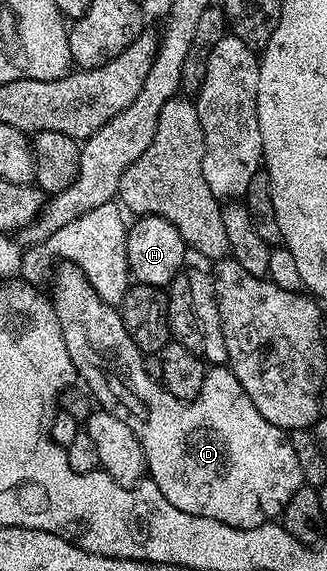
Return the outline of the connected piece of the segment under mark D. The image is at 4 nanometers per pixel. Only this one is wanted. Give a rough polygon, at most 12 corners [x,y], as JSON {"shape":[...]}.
{"shape":[[52,271],[76,377],[139,436],[183,512],[280,519],[303,484],[289,434],[228,365],[180,402],[120,309]]}

